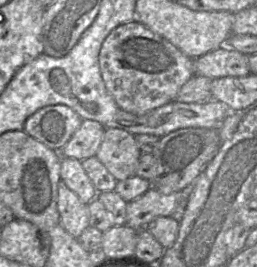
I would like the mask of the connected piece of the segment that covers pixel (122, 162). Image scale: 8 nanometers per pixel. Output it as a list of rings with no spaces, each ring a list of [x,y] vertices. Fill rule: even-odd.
[[[111,128],[105,130],[95,156],[116,181],[122,181],[136,175],[141,154],[134,135]]]

